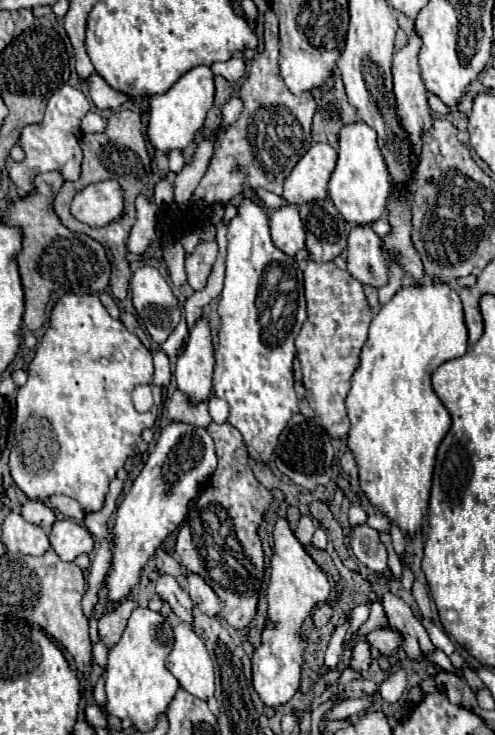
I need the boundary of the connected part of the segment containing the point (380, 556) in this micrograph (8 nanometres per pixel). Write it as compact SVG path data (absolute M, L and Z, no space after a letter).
M360 526L350 532L350 546L356 558L372 572L384 572L388 568L388 552L378 538L378 532L370 526Z

